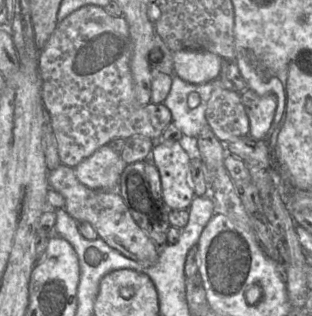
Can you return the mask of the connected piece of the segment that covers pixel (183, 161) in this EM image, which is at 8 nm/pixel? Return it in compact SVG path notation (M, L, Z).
M191 141L155 142L149 161L158 169L161 198L169 210L188 210L195 198L190 180Z

